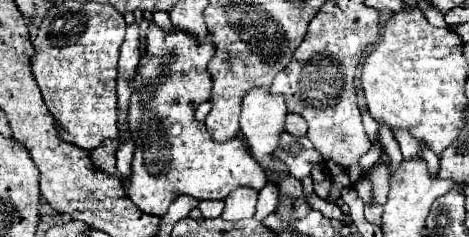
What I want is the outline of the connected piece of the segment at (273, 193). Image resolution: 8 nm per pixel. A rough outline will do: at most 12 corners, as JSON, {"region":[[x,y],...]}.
{"region":[[266,183],[258,191],[256,221],[278,205],[278,189]]}

